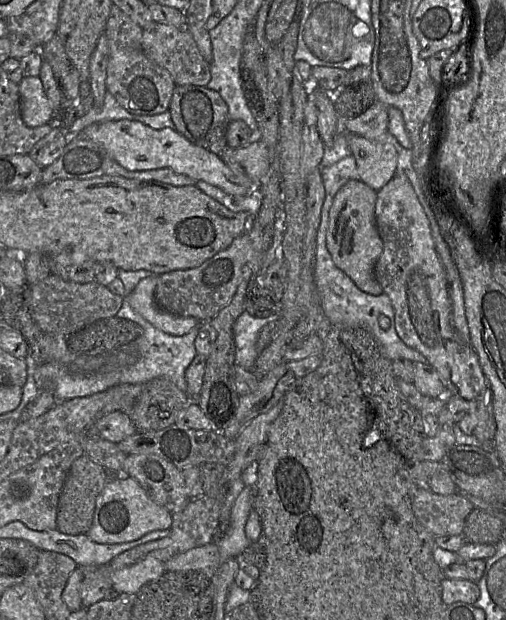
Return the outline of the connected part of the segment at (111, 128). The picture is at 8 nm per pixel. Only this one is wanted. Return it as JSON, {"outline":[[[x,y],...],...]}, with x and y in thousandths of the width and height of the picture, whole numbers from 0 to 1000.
{"outline":[[[233,194],[176,202],[152,221],[200,235],[253,276],[338,273],[385,292],[431,302],[464,318],[482,318],[508,308],[508,298],[486,282],[457,274],[431,250],[379,232],[346,208],[300,208],[275,195]]]}

